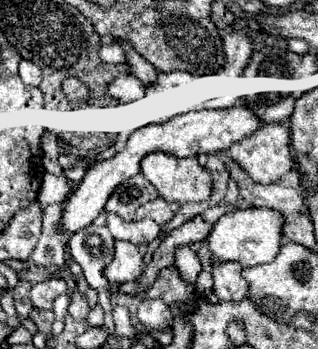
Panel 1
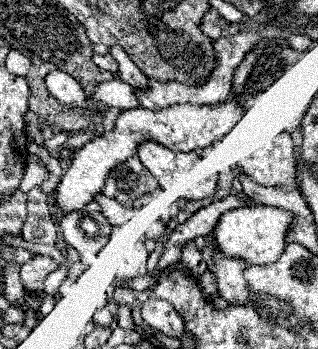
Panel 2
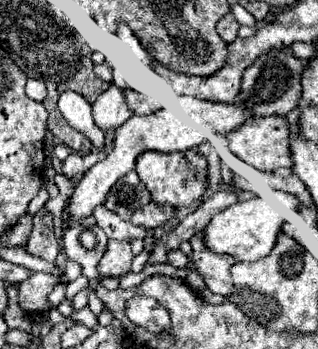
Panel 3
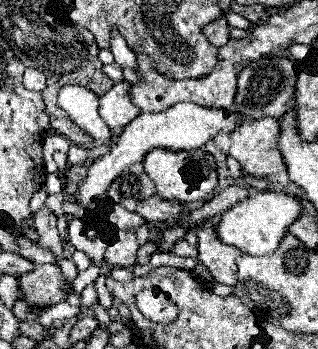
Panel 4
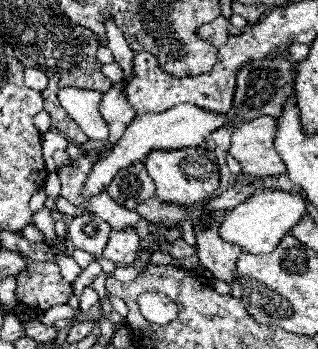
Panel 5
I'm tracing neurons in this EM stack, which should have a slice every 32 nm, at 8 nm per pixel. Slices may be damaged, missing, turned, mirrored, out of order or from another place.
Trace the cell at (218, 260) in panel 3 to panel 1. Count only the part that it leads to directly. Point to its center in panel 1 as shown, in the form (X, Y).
(230, 286)

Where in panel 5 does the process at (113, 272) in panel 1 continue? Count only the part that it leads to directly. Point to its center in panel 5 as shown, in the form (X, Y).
(123, 247)

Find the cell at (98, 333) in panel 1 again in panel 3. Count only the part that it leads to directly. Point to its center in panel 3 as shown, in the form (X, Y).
(78, 334)

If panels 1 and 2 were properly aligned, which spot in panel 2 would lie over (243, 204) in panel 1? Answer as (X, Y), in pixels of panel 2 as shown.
(245, 202)

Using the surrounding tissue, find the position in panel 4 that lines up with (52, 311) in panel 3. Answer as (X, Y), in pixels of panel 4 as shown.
(61, 302)

